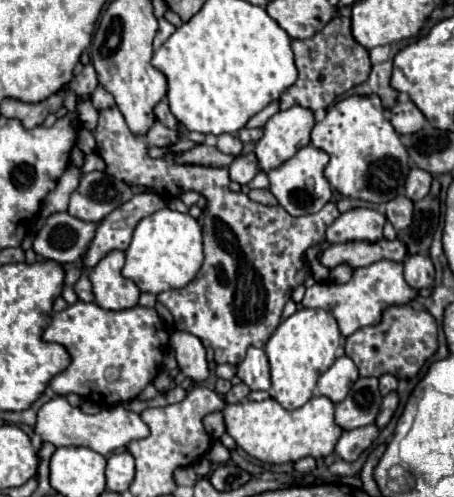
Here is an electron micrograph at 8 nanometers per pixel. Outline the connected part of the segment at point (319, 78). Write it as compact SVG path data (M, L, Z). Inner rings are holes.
M336 16L312 38L292 40L292 50L296 56L298 80L282 92L280 110L286 110L294 104L306 106L314 112L318 108L328 108L352 86L364 82L372 70L368 50L364 46L360 46L350 32L348 16Z

